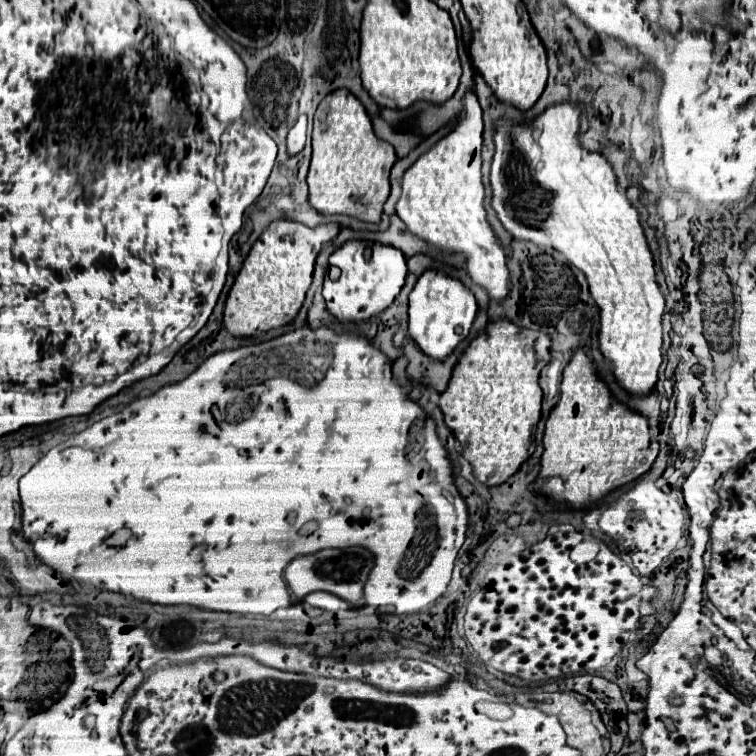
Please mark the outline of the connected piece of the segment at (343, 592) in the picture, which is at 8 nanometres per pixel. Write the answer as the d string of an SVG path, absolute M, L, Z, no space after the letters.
M351 546L349 550L325 548L315 554L305 554L305 556L293 558L293 562L289 562L289 566L285 568L285 580L287 580L291 594L297 600L301 600L309 592L325 590L325 592L331 592L331 594L359 606L361 594L363 594L363 584L371 572L373 564L375 564L375 556L367 548L361 548L361 546Z

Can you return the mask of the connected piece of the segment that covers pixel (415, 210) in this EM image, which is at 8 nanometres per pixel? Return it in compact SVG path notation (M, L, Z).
M475 94L465 96L465 108L467 116L463 122L451 130L445 138L441 138L429 152L421 154L417 162L405 172L403 176L403 194L397 202L397 216L407 224L409 232L415 234L417 238L425 240L427 244L435 248L443 248L449 254L463 254L467 258L467 272L475 284L487 290L489 298L501 302L507 296L509 284L511 284L511 274L507 268L505 260L505 250L499 244L497 234L493 232L491 224L487 222L487 212L483 206L485 200L485 188L481 180L481 132L483 132L483 122L481 122L481 108L477 102Z

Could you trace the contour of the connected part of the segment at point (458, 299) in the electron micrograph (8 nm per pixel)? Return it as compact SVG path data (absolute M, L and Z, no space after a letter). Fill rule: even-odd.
M427 270L417 280L415 288L409 294L409 326L407 332L415 344L433 360L445 360L455 346L469 334L471 324L477 314L475 296L455 278L445 276L443 272Z

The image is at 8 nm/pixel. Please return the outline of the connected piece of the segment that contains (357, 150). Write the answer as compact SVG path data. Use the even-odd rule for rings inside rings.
M345 88L331 92L319 104L315 116L319 118L321 128L313 126L313 158L311 158L311 168L309 168L309 174L307 174L311 206L323 216L345 214L345 216L351 216L351 218L357 218L357 220L363 220L363 222L379 224L381 214L383 214L383 204L389 196L389 170L397 160L393 146L375 136L367 110Z

